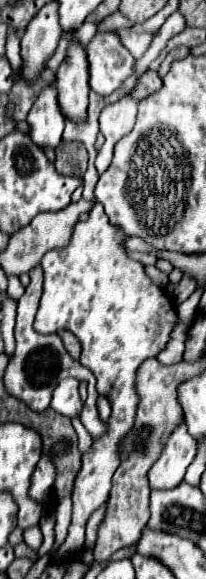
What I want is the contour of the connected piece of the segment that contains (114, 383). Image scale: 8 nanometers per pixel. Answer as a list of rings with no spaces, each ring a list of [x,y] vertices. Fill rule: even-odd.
[[[96,203],[90,211],[90,217],[86,221],[76,223],[70,243],[62,249],[48,251],[42,257],[44,295],[42,295],[40,309],[38,309],[38,315],[34,321],[34,329],[38,333],[52,333],[58,329],[68,329],[70,333],[74,333],[82,345],[80,363],[94,373],[94,377],[98,381],[96,383],[98,393],[108,397],[110,407],[112,407],[106,433],[96,437],[90,451],[86,451],[82,455],[82,467],[74,479],[74,487],[72,487],[72,495],[70,495],[72,497],[72,523],[68,529],[68,537],[66,537],[64,545],[58,549],[58,553],[54,555],[54,559],[62,559],[64,555],[70,555],[72,551],[82,549],[86,521],[100,505],[106,503],[108,491],[110,491],[110,479],[112,479],[116,467],[120,465],[120,443],[134,427],[134,417],[136,417],[136,409],[138,409],[138,393],[134,387],[136,371],[142,365],[142,361],[156,357],[166,347],[174,325],[178,323],[178,313],[174,311],[174,305],[168,299],[166,291],[148,279],[142,263],[138,263],[126,255],[126,249],[122,247],[122,239],[124,239],[124,233],[118,227],[112,227],[108,223],[104,209],[100,207],[100,203]]]

